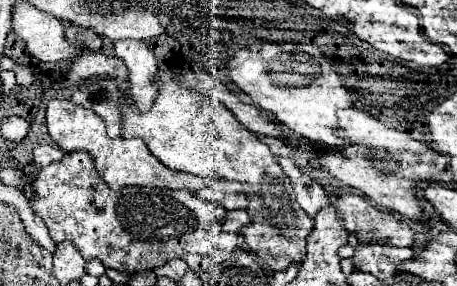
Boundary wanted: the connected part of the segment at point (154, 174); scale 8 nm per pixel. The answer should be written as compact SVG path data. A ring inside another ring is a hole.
M52 99L46 107L46 123L50 137L66 151L88 151L94 159L96 169L104 177L110 189L120 189L124 185L140 185L140 187L162 187L162 189L188 189L198 191L202 187L208 187L208 183L216 179L208 177L196 177L192 173L174 171L166 165L162 165L144 145L142 139L124 139L116 137L110 139L106 135L106 123L100 115L96 115L90 109L84 109L82 105L72 103L72 99Z

